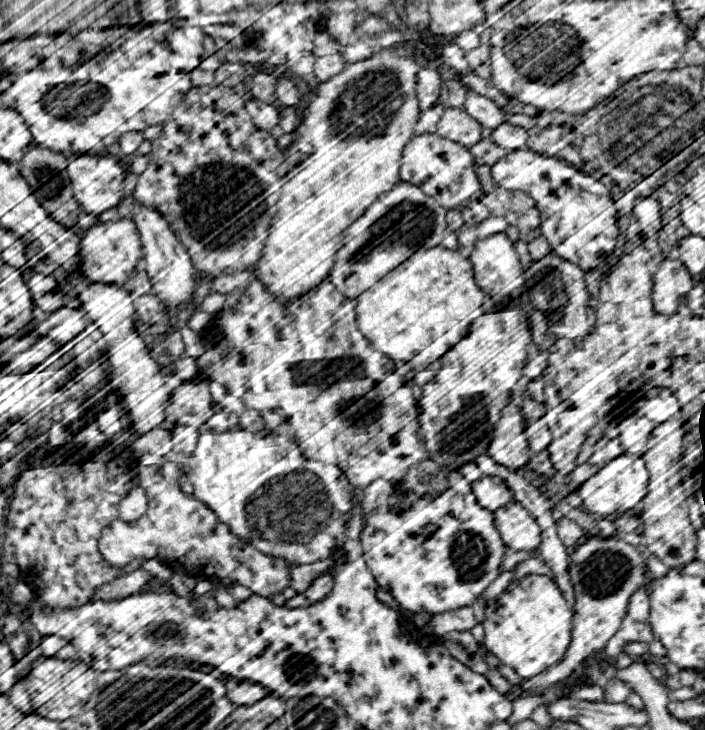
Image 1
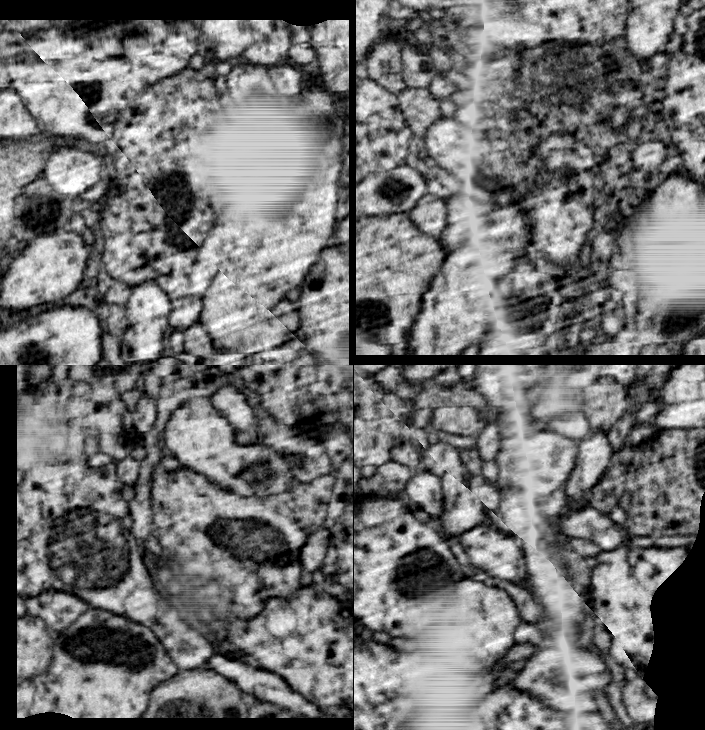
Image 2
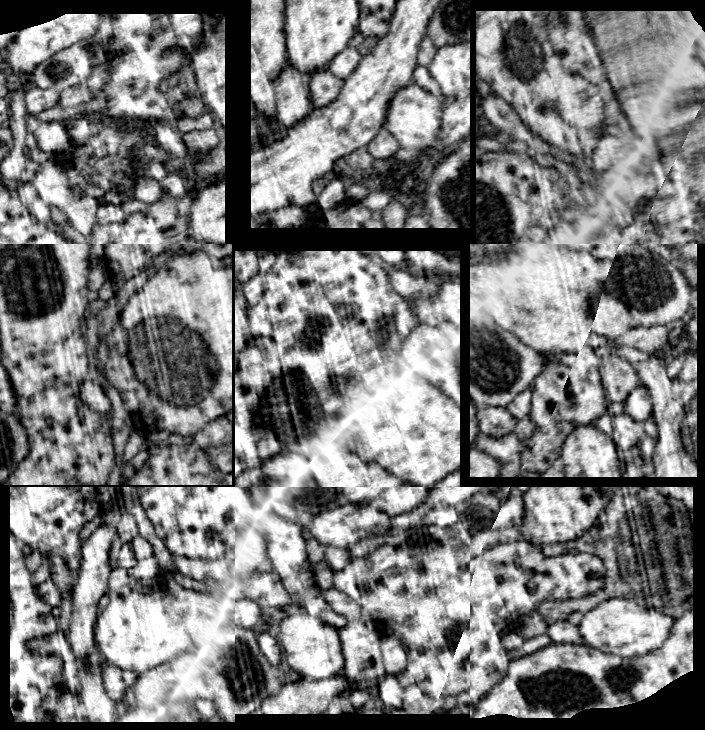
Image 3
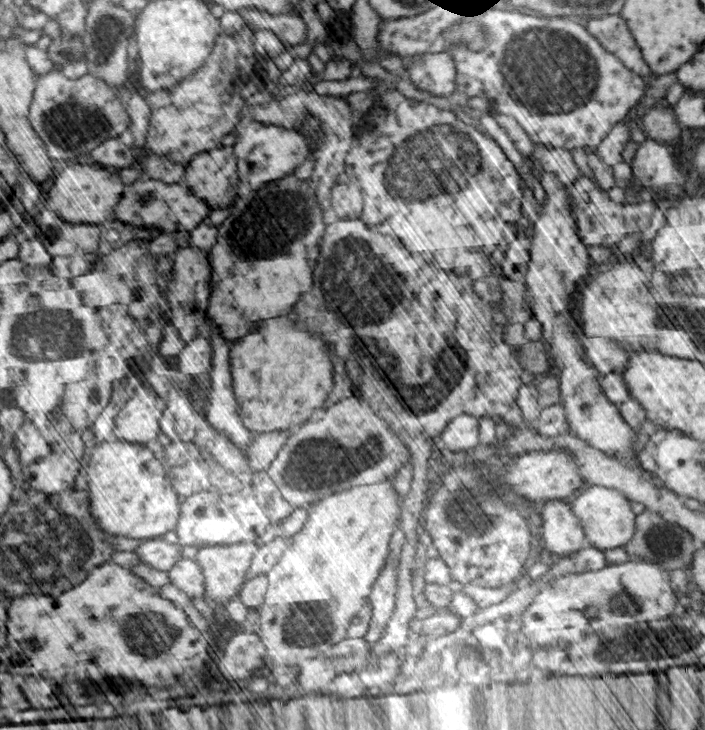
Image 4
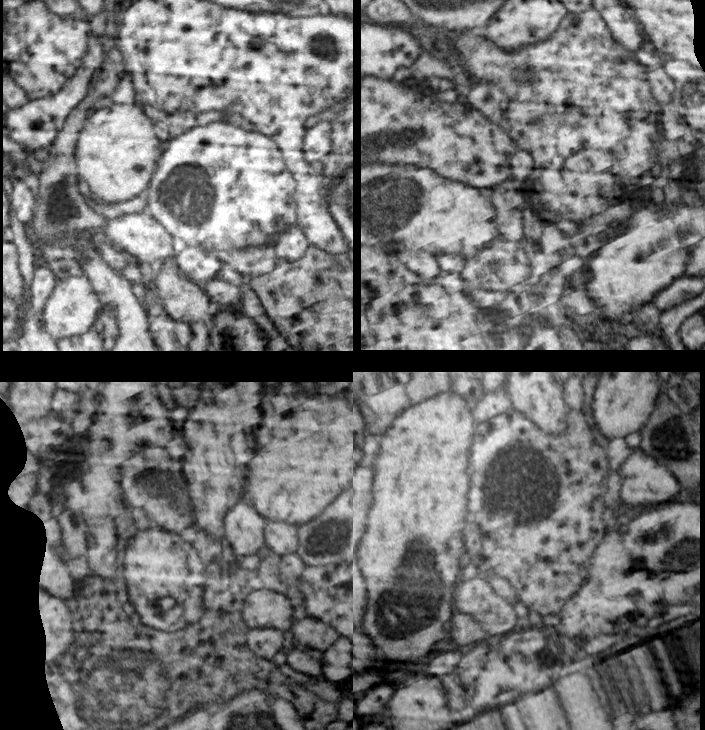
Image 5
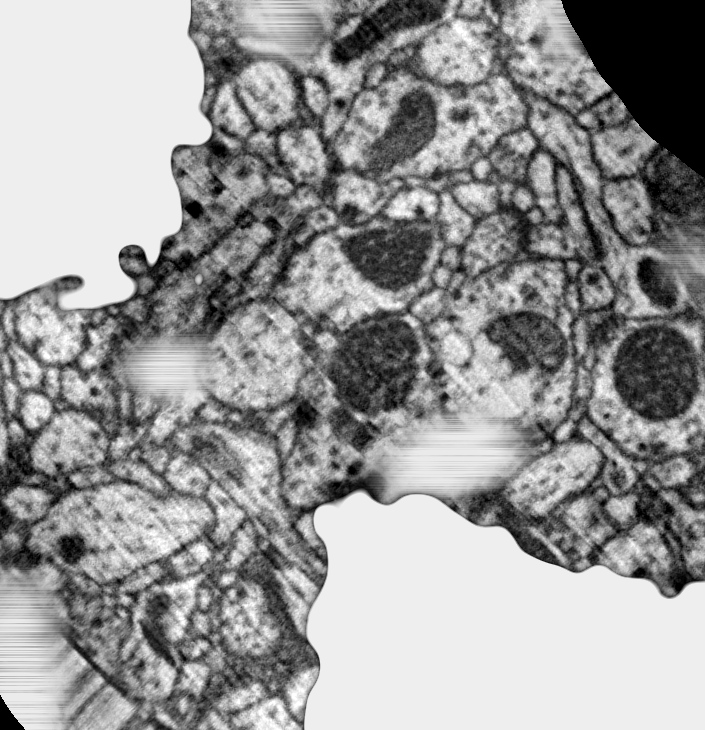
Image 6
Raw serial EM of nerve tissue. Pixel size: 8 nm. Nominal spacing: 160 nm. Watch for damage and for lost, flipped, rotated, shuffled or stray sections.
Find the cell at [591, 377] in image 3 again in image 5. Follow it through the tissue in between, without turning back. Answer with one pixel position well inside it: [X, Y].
[338, 593]

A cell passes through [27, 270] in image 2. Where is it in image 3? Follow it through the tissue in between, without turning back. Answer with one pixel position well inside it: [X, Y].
[412, 117]

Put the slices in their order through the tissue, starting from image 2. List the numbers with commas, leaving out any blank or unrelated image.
2, 5, 1, 3, 4, 6

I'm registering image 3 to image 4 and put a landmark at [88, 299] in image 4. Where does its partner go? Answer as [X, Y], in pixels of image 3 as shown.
[411, 614]

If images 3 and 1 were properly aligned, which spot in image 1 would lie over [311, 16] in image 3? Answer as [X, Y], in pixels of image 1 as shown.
[2, 311]

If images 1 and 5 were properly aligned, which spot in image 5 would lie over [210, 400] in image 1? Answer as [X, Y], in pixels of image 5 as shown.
[488, 277]

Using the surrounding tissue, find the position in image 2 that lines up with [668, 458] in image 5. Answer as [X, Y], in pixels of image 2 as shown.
[44, 189]

